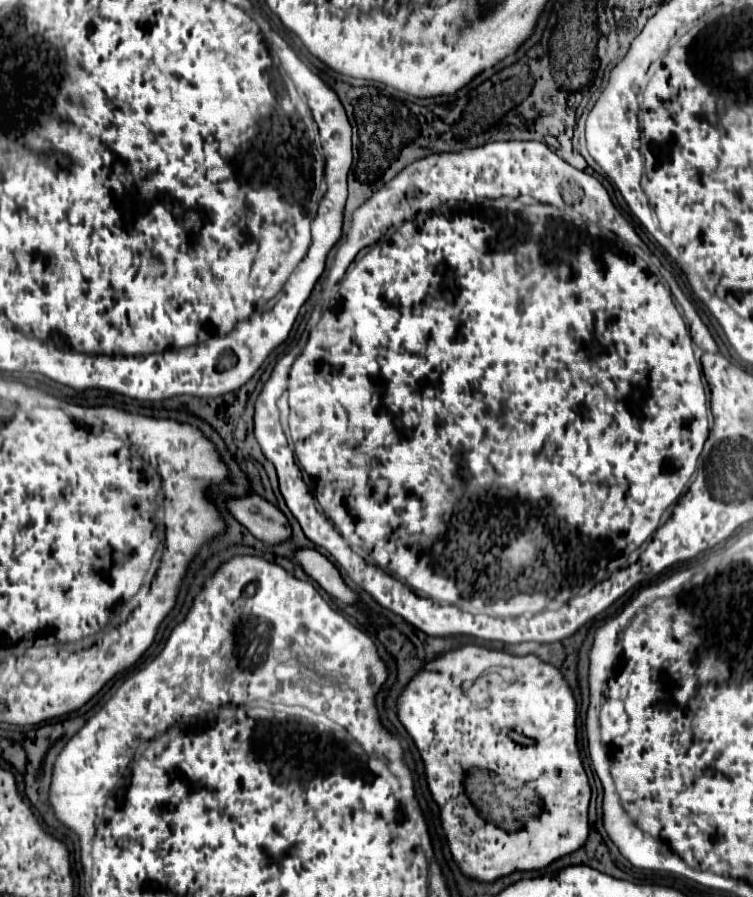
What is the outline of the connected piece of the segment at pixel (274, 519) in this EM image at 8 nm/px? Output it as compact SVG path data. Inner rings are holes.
M245 494L239 498L229 496L227 510L239 524L243 524L255 538L263 542L279 544L291 536L291 526L283 512L257 494Z

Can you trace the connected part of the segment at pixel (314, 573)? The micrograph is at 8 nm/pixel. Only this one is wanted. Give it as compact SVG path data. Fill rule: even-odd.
M297 548L293 556L305 574L311 576L323 590L347 604L357 604L357 596L345 586L339 570L321 552L313 548Z

